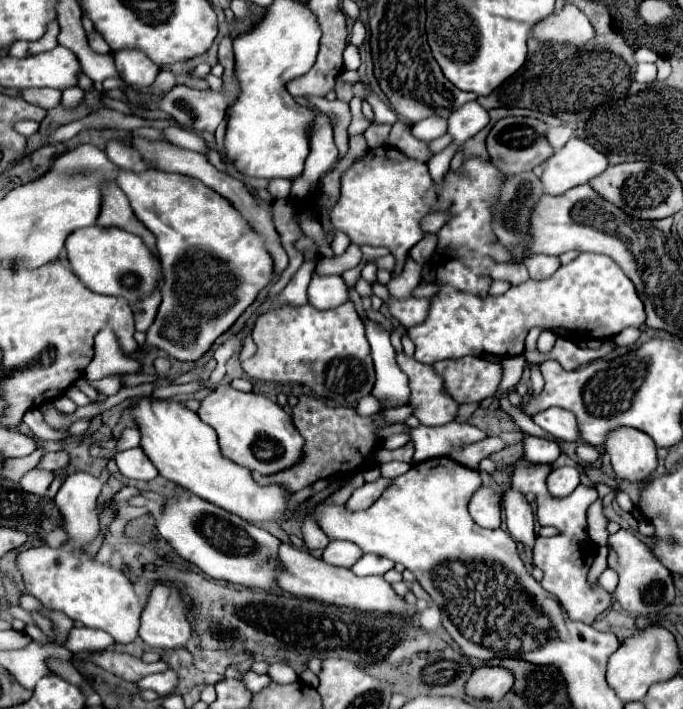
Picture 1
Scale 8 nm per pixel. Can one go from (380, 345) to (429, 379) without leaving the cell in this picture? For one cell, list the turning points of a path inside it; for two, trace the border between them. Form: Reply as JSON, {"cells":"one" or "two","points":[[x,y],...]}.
{"cells":"two","points":[[396,353],[397,366],[399,366],[399,368],[401,368],[401,370],[408,376],[408,383],[410,388],[410,398],[408,403]]}

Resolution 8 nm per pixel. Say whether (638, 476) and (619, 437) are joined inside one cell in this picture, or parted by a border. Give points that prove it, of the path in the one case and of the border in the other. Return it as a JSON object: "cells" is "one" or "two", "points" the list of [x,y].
{"cells":"one","points":[[627,457]]}

